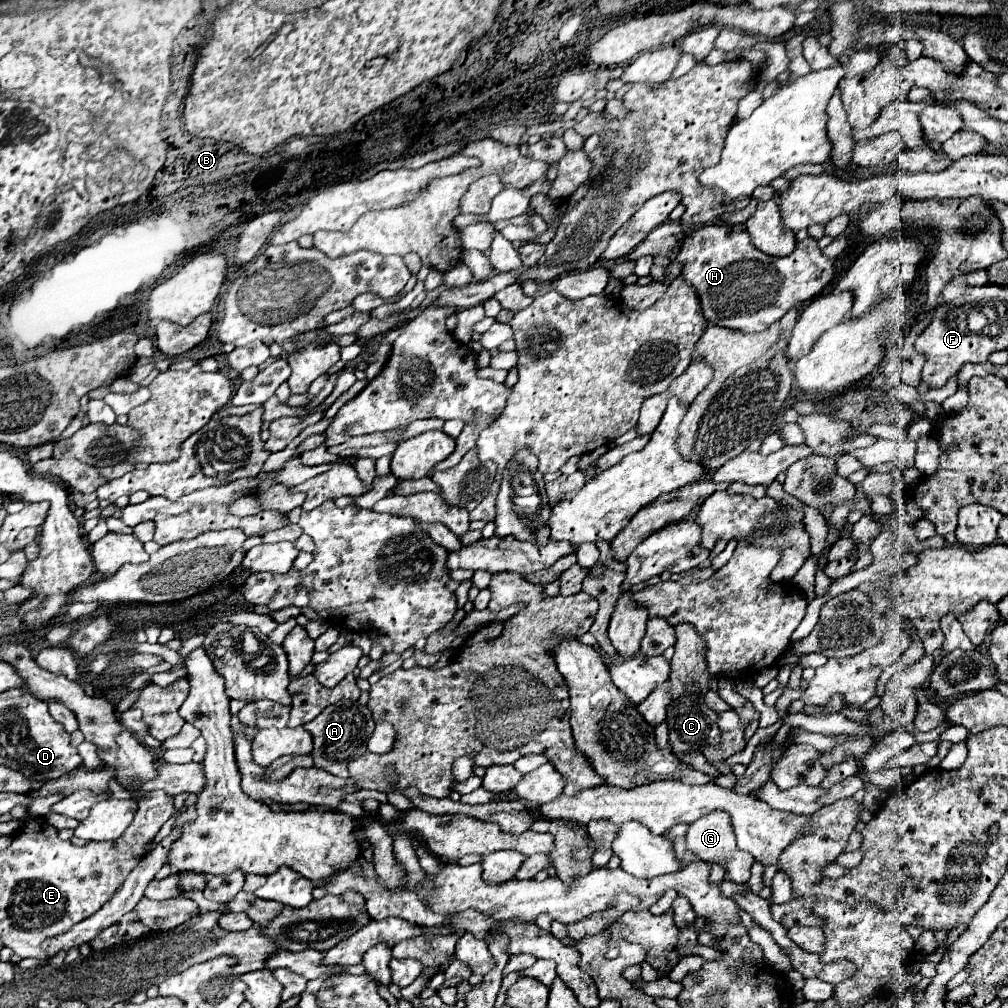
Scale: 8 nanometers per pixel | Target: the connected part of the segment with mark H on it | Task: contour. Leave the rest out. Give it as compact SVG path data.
M736 224L730 228L728 226L704 226L692 232L684 240L684 246L678 254L678 262L684 264L682 276L686 276L686 280L694 284L694 288L698 290L704 318L710 324L720 324L724 328L736 328L736 330L748 330L748 332L766 330L770 324L780 320L788 312L788 308L792 308L794 304L800 304L800 302L806 302L818 296L822 288L834 276L834 262L822 254L814 238L808 236L806 240L798 242L796 250L788 256L782 256L782 258L766 256L756 246L752 246L744 224Z

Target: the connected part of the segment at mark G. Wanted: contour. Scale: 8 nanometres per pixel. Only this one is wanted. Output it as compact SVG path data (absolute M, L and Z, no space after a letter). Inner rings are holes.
M714 810L712 814L706 814L688 826L686 850L696 854L702 862L712 862L712 864L722 866L726 872L724 878L730 882L740 884L740 882L748 882L748 878L750 878L750 866L752 866L754 858L736 848L736 840L732 834L732 824L728 822L728 814L724 814L720 810Z

